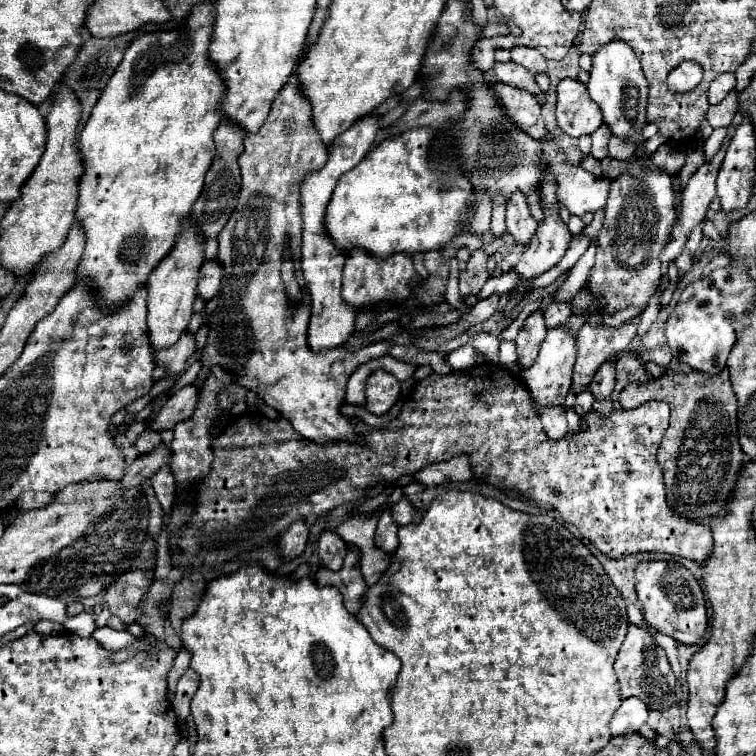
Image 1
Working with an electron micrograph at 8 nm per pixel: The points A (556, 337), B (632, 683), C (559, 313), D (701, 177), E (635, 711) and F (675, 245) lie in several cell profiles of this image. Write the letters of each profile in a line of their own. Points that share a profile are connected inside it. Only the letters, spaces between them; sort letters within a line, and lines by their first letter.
A
B
C
D F
E

